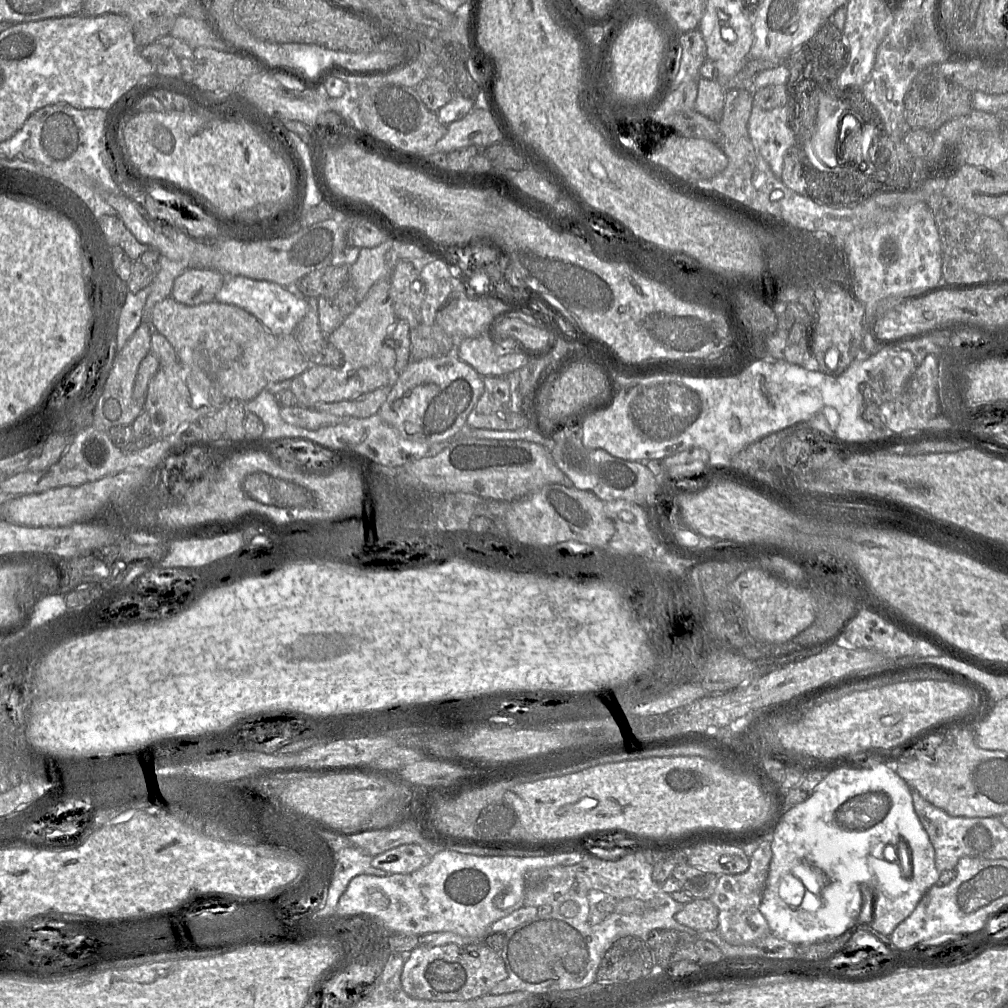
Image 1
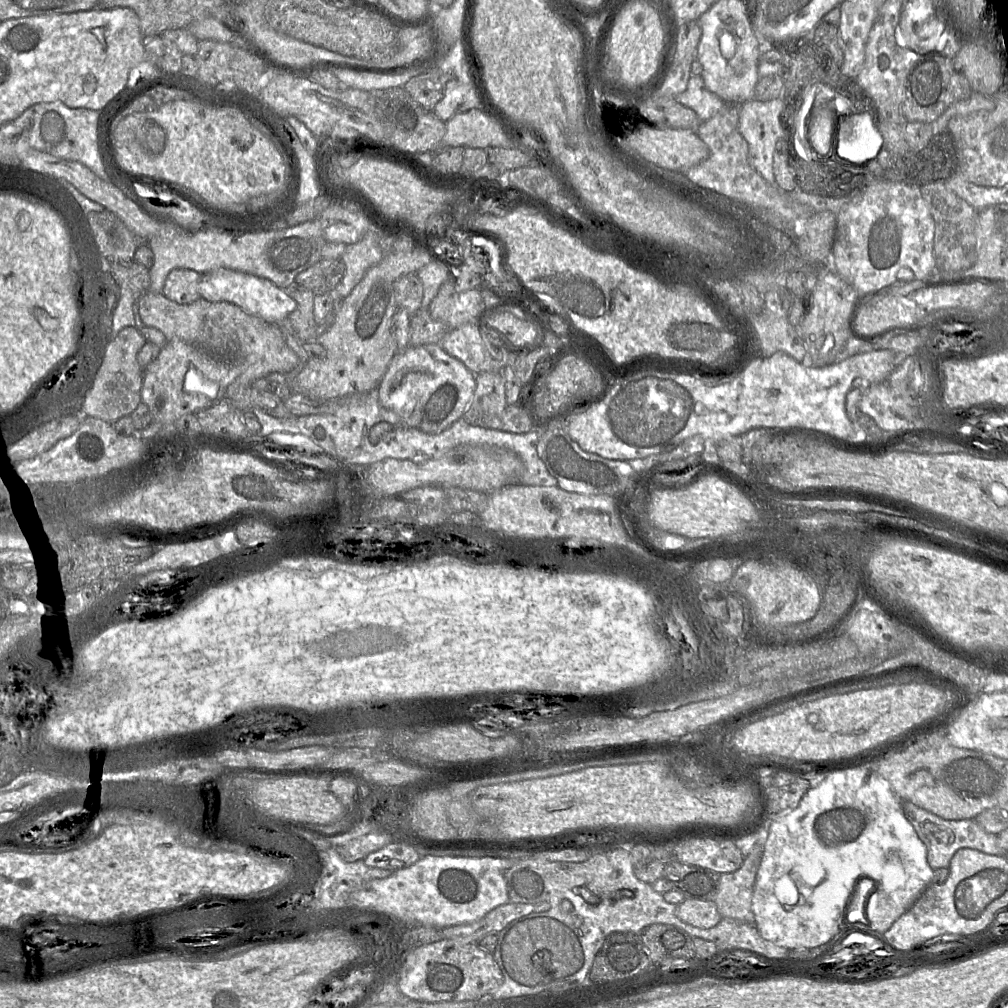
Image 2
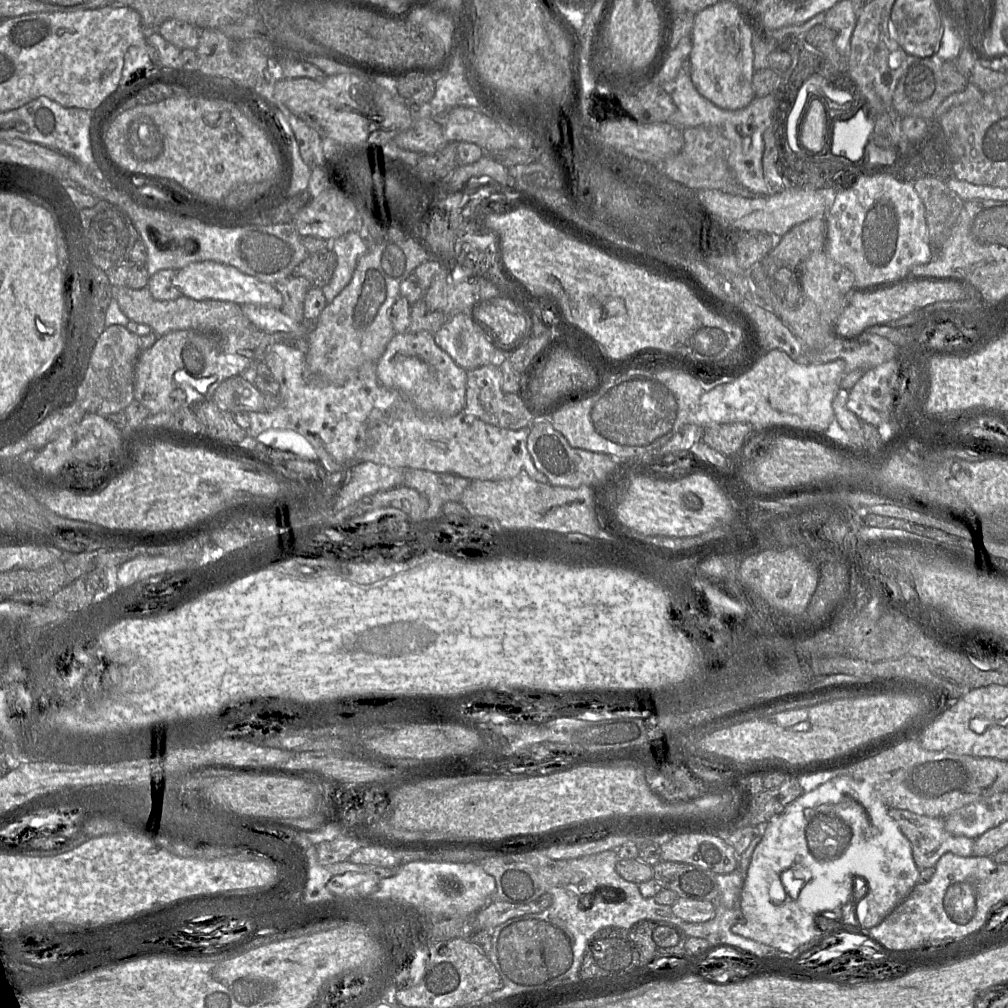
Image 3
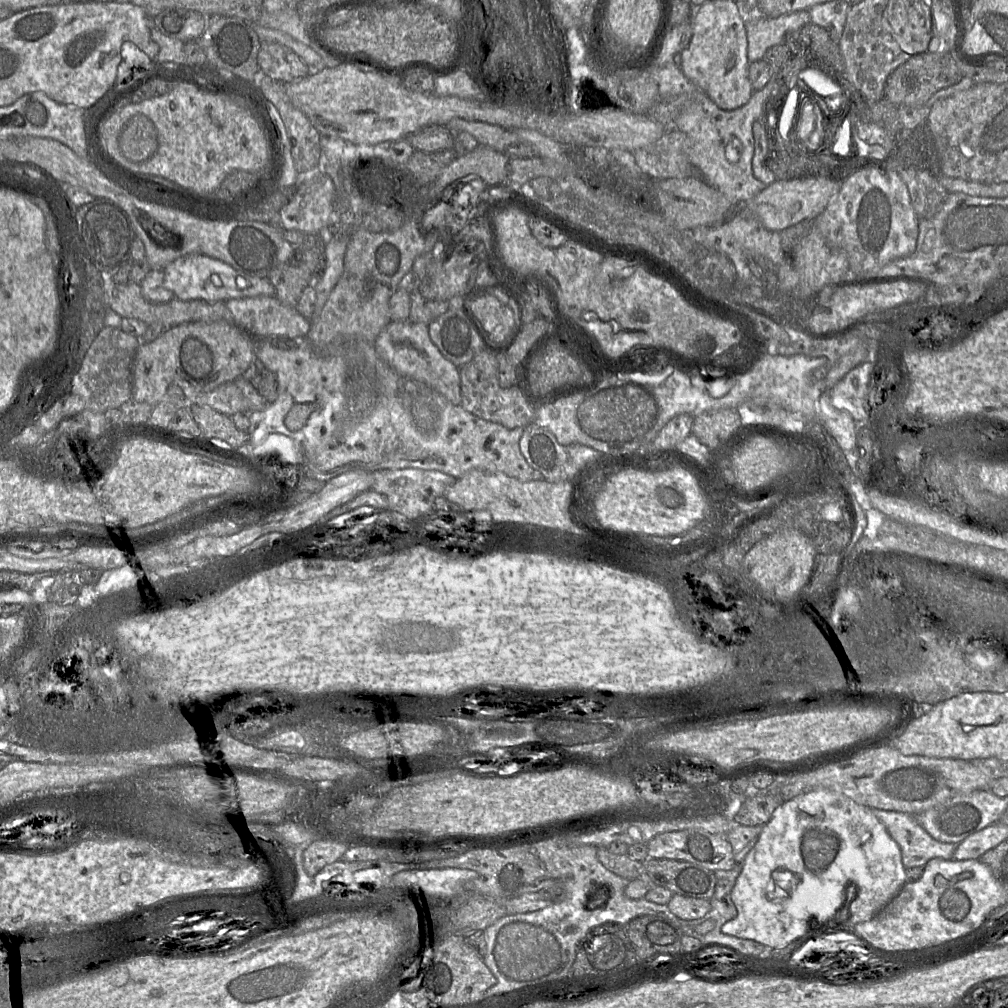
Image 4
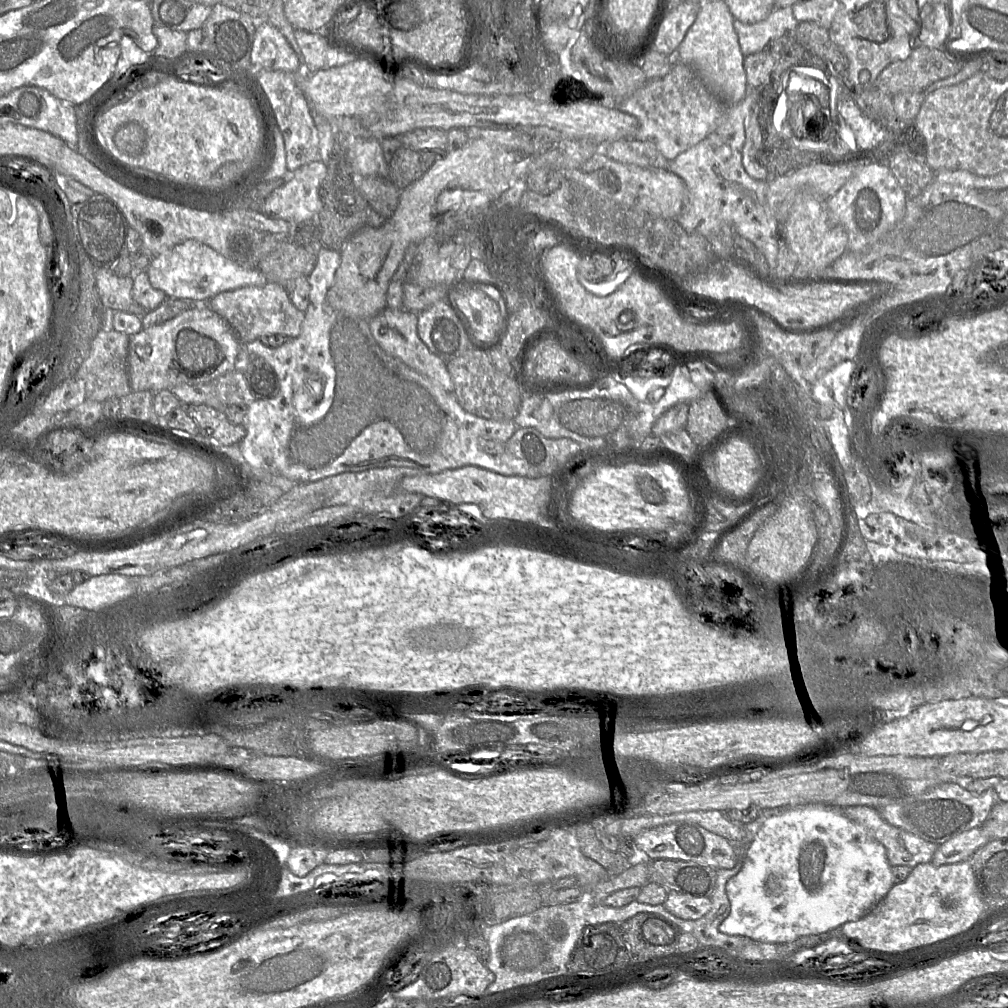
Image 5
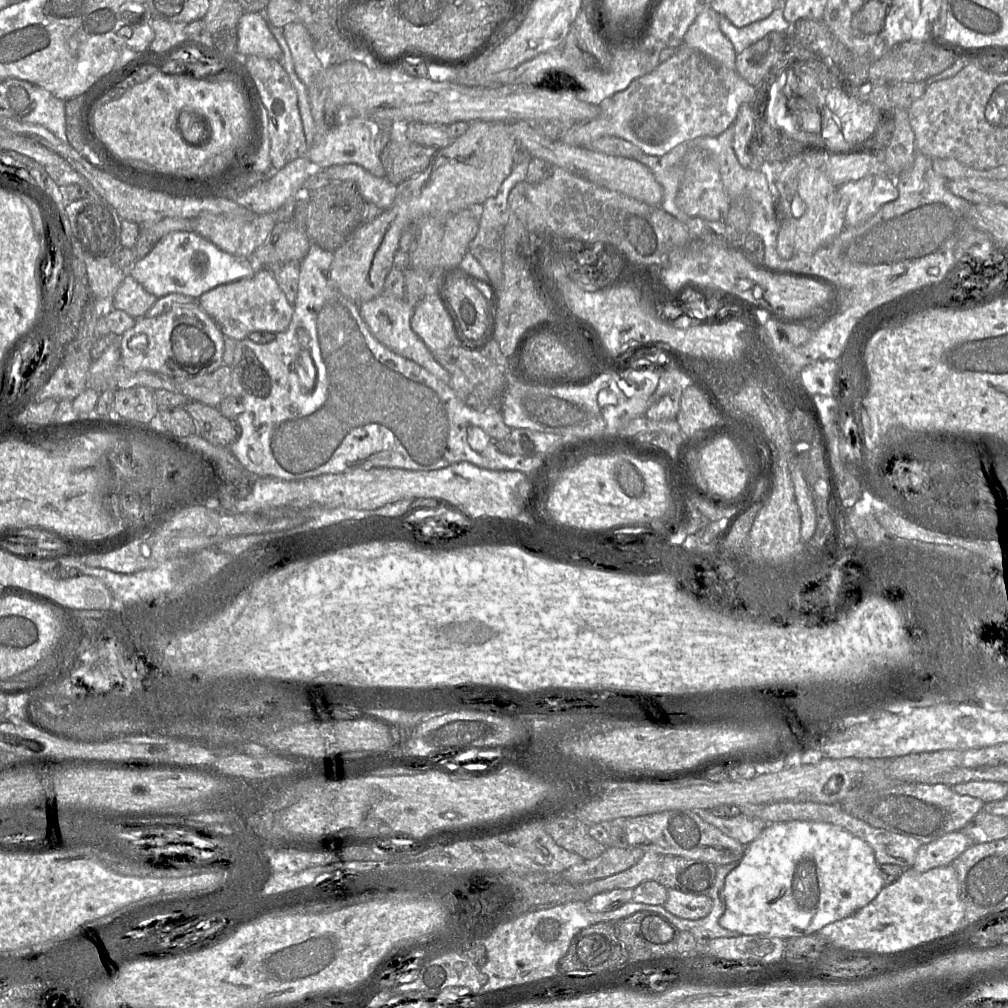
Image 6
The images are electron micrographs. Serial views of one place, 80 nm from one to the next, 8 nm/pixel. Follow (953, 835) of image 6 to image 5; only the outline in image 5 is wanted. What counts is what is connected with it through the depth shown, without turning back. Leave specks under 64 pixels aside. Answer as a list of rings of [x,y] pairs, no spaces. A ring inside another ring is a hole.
[[[981,827],[962,832],[939,845],[931,863],[941,866],[969,860],[979,848],[990,840],[989,835]]]

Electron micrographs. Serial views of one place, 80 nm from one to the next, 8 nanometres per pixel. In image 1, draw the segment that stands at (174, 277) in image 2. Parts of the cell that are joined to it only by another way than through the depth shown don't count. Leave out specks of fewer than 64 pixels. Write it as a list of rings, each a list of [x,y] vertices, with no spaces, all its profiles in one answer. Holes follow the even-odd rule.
[[[188,268],[175,279],[170,296],[187,306],[212,302],[224,281],[225,275],[216,269]]]

